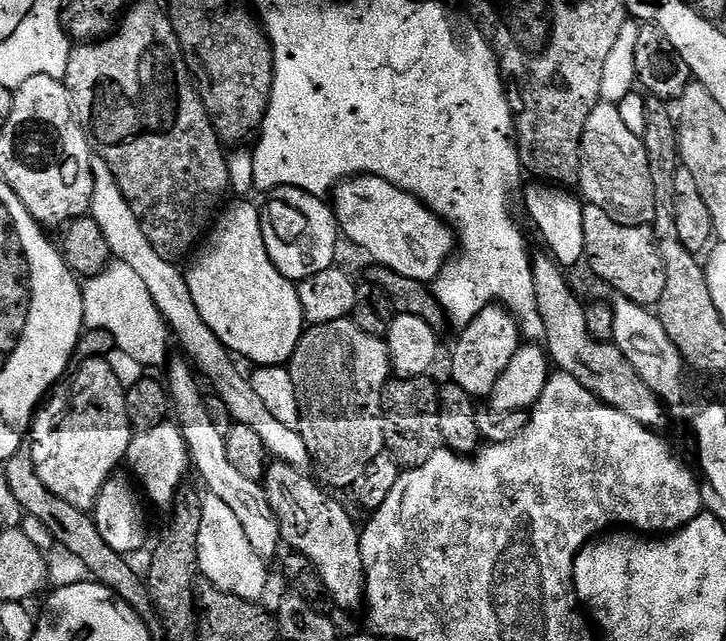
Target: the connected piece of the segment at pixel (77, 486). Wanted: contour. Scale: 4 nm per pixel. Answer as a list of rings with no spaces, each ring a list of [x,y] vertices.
[[[82,360],[78,367],[76,373],[73,371],[67,379],[55,385],[50,399],[35,413],[30,425],[30,451],[34,470],[38,478],[42,478],[42,486],[46,486],[50,494],[58,494],[62,502],[70,502],[70,506],[91,513],[104,483],[119,469],[116,468],[119,464],[125,463],[134,433],[126,414],[126,389],[118,382],[106,360]]]

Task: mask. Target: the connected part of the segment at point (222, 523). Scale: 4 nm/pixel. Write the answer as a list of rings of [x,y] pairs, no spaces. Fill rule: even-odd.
[[[211,494],[202,500],[202,526],[198,530],[196,553],[200,559],[199,575],[213,588],[226,594],[234,594],[243,600],[263,601],[264,591],[268,588],[269,565],[250,546],[238,518],[230,511],[230,506],[222,498]]]

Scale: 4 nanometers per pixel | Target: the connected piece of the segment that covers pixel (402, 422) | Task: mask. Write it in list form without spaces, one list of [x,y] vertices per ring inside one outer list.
[[[431,375],[389,379],[384,387],[384,442],[401,469],[422,466],[442,446],[438,414],[440,388]]]

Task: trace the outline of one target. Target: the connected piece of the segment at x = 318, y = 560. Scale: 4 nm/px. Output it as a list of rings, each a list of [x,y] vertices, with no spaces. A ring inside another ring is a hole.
[[[269,463],[262,483],[266,498],[270,498],[270,506],[278,518],[281,541],[312,563],[324,584],[325,593],[342,611],[356,612],[359,608],[361,611],[366,604],[361,529],[358,524],[356,528],[351,514],[332,497],[335,495],[325,491],[307,471],[289,464]]]

